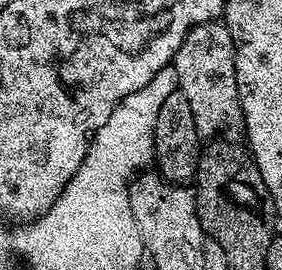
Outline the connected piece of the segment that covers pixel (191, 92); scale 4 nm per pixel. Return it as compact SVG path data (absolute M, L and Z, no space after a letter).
M219 20L195 25L178 47L174 68L178 75L177 90L190 102L194 127L201 138L216 139L232 124L241 120L238 83L236 82L236 48L230 31Z

